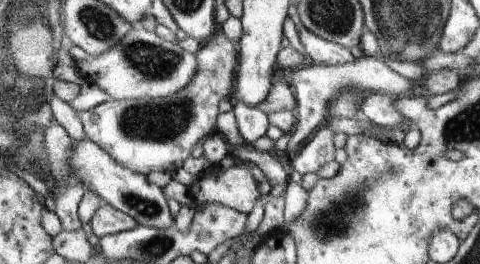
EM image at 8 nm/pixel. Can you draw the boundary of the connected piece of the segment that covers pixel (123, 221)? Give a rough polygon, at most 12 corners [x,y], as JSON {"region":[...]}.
{"region":[[103,203],[89,230],[101,237],[133,230],[136,218]]}

